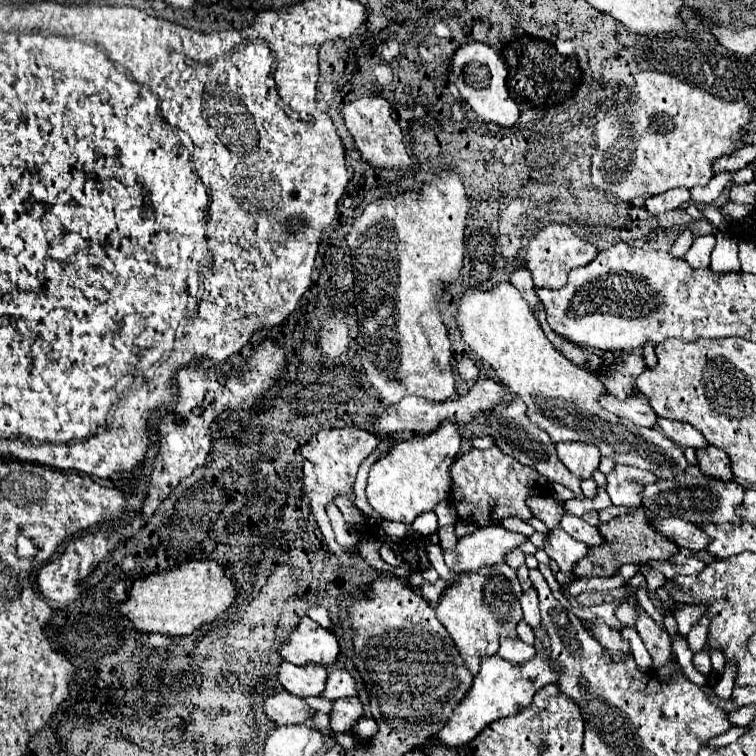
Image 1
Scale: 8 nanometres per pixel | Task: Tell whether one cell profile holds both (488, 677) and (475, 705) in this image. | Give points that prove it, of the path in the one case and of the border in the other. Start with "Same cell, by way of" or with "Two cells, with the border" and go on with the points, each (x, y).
Same cell, by way of (484, 691)

